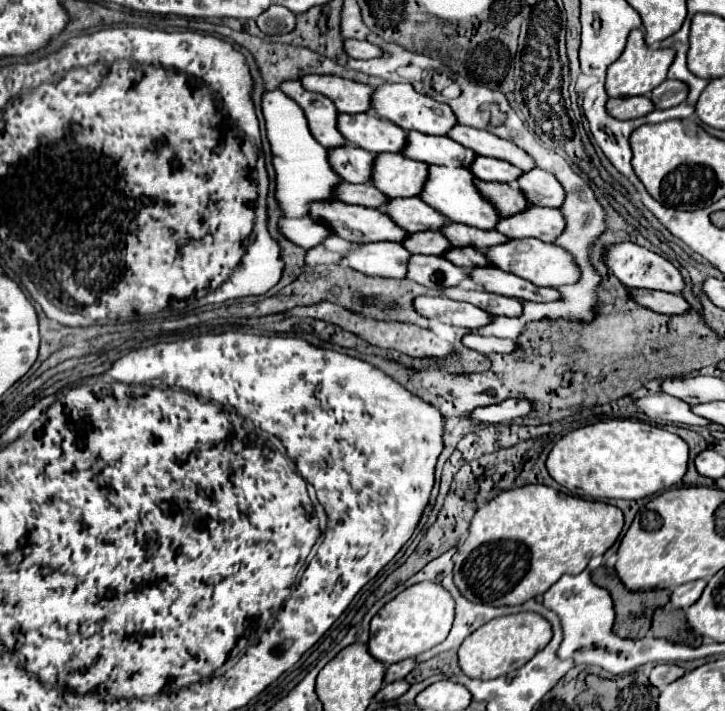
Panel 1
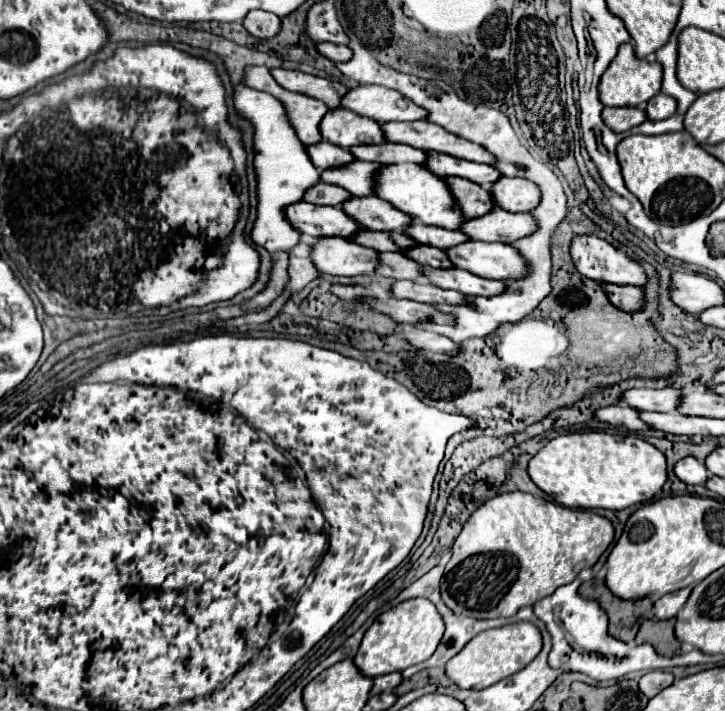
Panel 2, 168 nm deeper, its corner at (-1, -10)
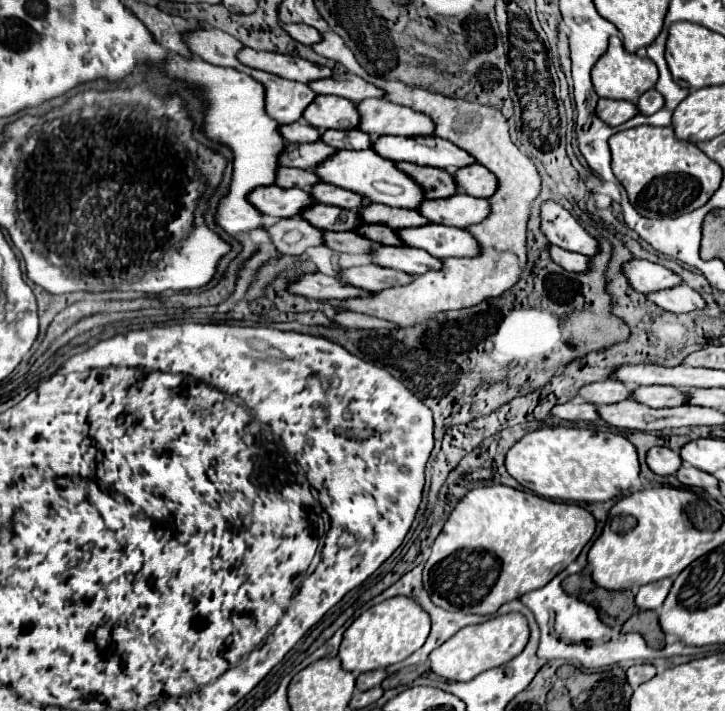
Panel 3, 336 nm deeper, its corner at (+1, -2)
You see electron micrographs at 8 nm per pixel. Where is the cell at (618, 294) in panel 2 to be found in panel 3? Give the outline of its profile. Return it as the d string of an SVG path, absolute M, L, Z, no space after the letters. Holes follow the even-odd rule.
M552 246L552 260L556 260L556 264L560 264L564 270L568 272L588 272L590 270L590 260L580 256L580 254L572 254L568 250L560 250L558 246Z

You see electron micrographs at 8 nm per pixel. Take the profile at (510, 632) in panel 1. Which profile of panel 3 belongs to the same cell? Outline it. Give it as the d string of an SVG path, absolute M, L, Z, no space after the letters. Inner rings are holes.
M510 612L504 616L490 618L482 624L462 628L458 634L454 634L448 642L444 642L440 648L436 648L430 654L430 666L442 678L472 680L490 668L510 662L514 656L518 656L526 648L528 638L530 638L530 628L524 614Z

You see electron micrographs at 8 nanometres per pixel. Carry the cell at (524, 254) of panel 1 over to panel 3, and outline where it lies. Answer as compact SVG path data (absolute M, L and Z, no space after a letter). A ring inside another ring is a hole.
M428 224L420 228L398 230L406 246L422 248L434 258L474 258L482 254L480 242L468 230Z

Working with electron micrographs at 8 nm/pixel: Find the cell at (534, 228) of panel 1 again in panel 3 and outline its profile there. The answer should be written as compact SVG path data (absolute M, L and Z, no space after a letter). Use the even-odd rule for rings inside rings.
M456 194L454 198L446 200L424 202L424 210L420 214L424 214L434 224L470 228L490 216L490 202L470 194Z

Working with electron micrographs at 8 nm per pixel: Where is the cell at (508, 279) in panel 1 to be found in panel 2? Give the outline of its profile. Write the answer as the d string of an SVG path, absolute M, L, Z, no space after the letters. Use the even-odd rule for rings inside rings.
M426 266L426 278L430 284L446 290L456 290L462 294L474 296L496 296L504 292L504 284L500 280L486 280L478 278L466 270L452 268L452 270L434 270Z

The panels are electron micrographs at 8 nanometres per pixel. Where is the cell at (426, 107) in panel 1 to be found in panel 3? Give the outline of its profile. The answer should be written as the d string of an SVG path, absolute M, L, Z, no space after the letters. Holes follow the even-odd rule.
M334 74L332 78L326 78L326 80L320 80L320 82L310 82L310 88L316 92L316 94L332 94L332 96L340 96L340 98L346 98L346 100L352 100L354 104L362 102L362 94L366 98L384 98L386 92L366 80L362 80L360 76L356 74Z

